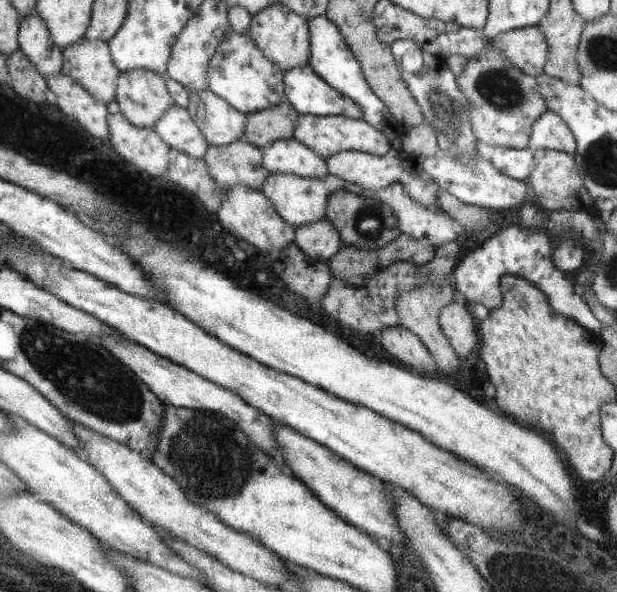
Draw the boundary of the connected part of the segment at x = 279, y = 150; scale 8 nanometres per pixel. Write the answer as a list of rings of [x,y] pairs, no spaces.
[[[294,138],[278,140],[261,148],[263,166],[271,173],[292,173],[321,179],[328,174],[326,161]]]

